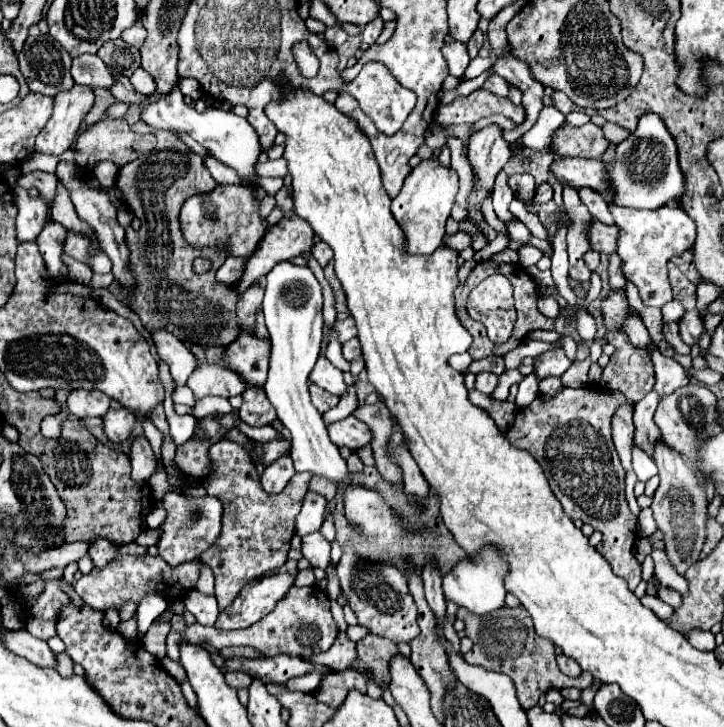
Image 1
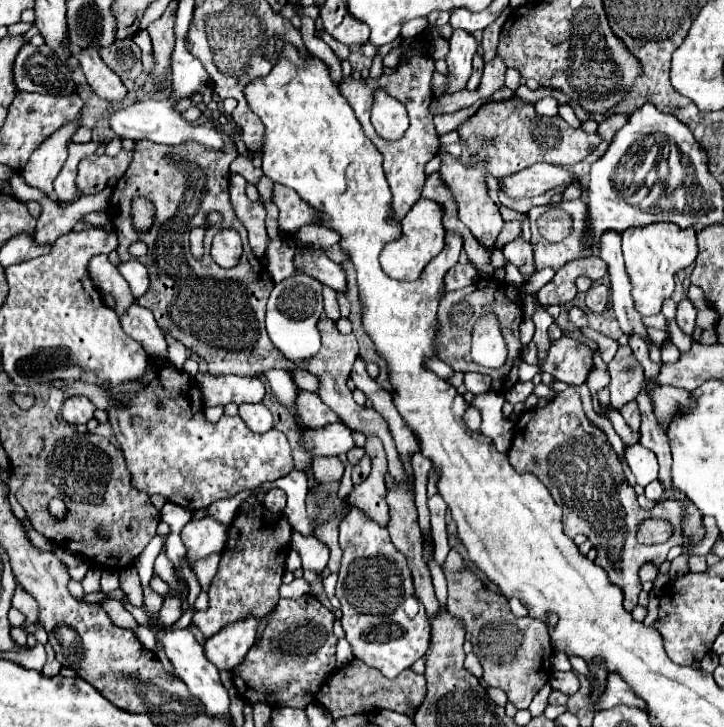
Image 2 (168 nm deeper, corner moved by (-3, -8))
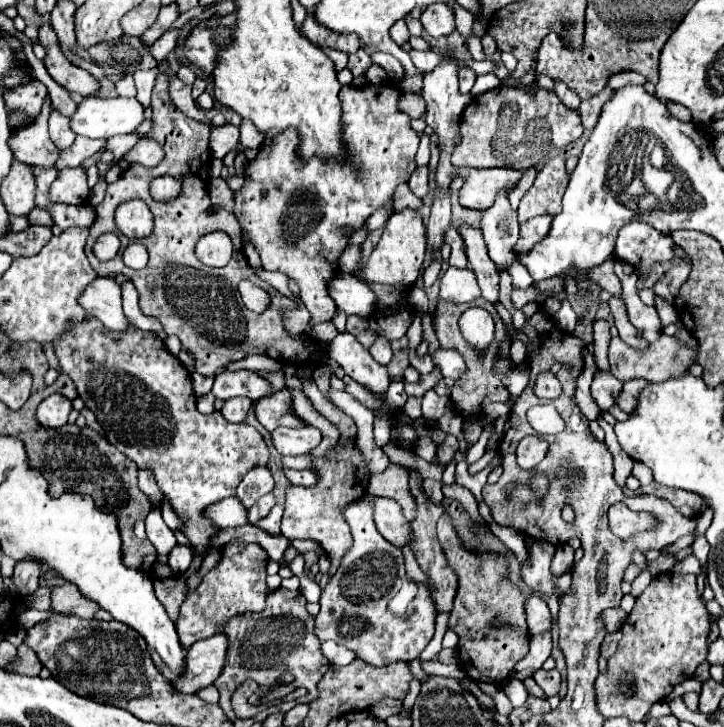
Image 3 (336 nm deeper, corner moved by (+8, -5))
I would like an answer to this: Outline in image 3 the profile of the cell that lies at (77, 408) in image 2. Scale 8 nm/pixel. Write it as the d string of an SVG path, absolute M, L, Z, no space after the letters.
M52 394L40 402L36 410L36 420L44 428L60 428L68 422L72 402L62 394Z

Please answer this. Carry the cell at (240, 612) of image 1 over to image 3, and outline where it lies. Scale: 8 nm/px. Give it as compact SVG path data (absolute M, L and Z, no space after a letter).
M220 632L192 644L186 652L184 676L180 676L180 680L172 680L172 686L182 694L196 694L198 690L210 686L224 668L226 646L228 640Z

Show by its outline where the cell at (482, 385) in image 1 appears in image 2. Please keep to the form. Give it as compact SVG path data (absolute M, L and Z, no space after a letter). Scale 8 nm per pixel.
M465 373L465 387L473 395L483 395L491 391L491 379L487 379L487 375L481 373Z

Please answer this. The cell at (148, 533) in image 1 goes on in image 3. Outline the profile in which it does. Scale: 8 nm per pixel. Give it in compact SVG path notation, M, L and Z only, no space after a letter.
M166 496L162 498L162 518L164 518L164 522L166 522L166 526L168 526L170 530L180 530L180 528L182 528L182 520L180 520L178 514L172 510L172 506L168 504L168 498L166 498Z

